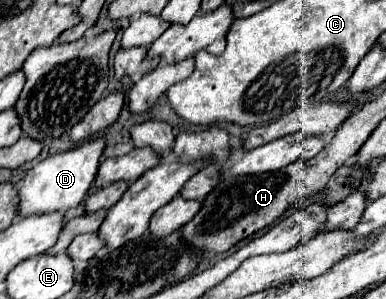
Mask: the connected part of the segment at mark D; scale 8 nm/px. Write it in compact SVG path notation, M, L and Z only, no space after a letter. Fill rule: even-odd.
M91 138L75 148L57 152L41 160L35 168L27 172L19 188L19 214L31 216L31 214L67 210L71 206L77 206L97 176L97 168L99 168L103 150L105 150L105 138Z

